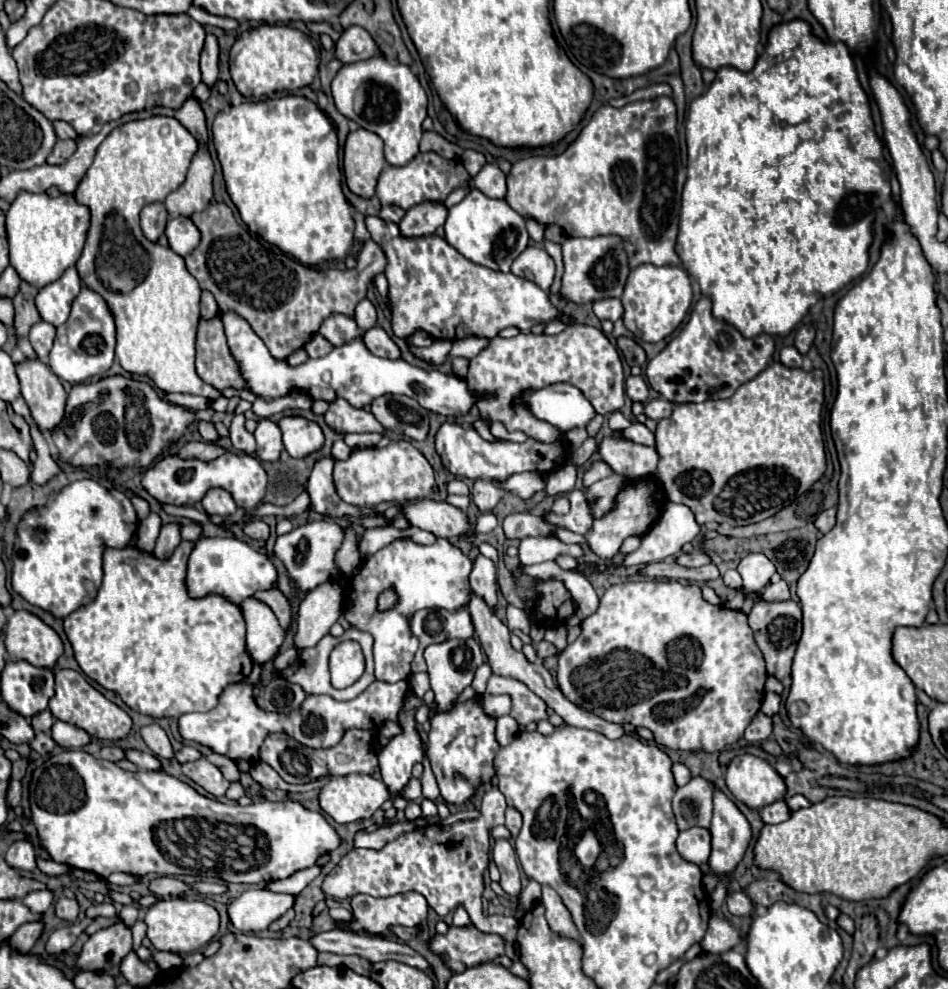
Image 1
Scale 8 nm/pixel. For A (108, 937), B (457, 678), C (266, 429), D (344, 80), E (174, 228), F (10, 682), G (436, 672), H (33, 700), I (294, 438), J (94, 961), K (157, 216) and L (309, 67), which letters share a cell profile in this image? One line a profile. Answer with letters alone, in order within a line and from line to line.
A J
B G
C
D
E
F H
I
K
L

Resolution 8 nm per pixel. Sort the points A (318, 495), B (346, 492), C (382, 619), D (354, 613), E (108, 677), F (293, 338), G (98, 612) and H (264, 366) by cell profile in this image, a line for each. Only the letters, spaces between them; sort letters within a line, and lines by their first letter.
A
B
C D
E G
F
H

